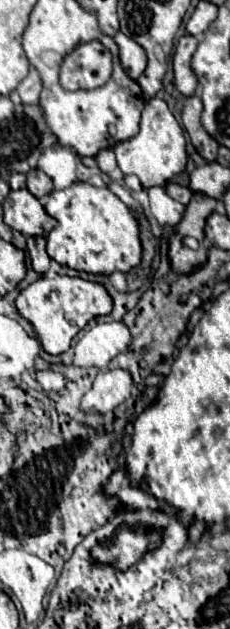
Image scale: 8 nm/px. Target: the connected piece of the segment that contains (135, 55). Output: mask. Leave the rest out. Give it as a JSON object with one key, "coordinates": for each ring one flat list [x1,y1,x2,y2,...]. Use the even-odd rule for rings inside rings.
{"coordinates":[[123,33,115,35,115,43,119,45,119,57,121,57,123,71,131,79,139,79,139,75,147,67,147,55,143,53,143,47,137,45,135,41,131,41,129,37,125,37]]}

